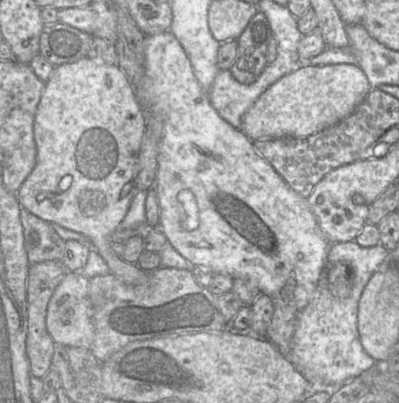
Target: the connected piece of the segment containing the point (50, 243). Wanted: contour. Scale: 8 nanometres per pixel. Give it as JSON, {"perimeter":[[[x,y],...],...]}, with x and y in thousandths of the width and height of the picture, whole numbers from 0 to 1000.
{"perimeter":[[[58,514],[50,526],[50,543],[73,655],[120,645],[155,650],[163,598],[130,566],[128,556]]]}

